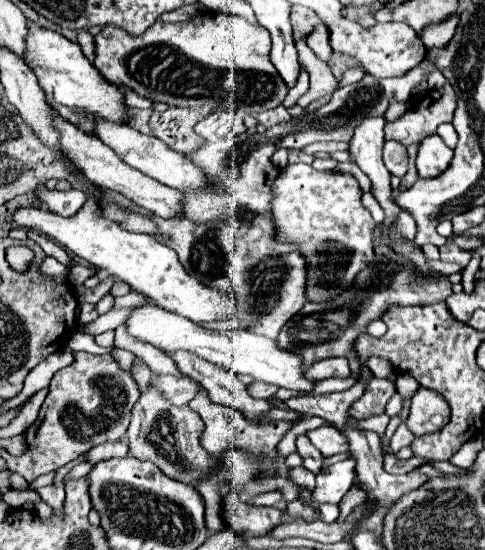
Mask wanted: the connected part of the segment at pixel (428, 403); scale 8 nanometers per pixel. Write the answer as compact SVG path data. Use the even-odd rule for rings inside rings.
M419 388L411 398L411 410L407 418L407 428L415 436L431 434L441 430L449 422L449 406L443 396L437 396L433 390Z

